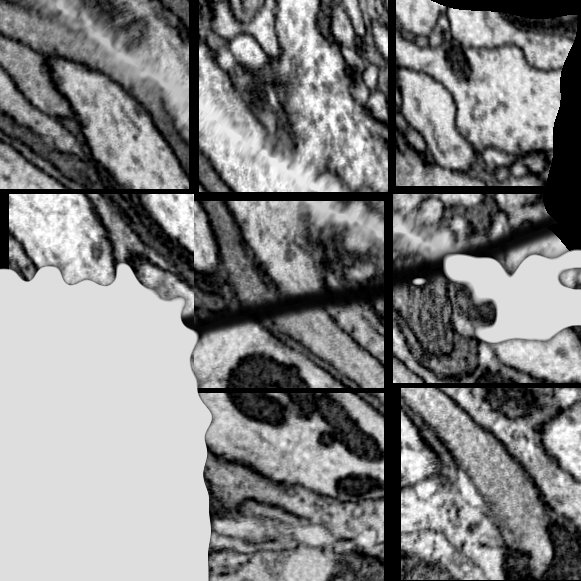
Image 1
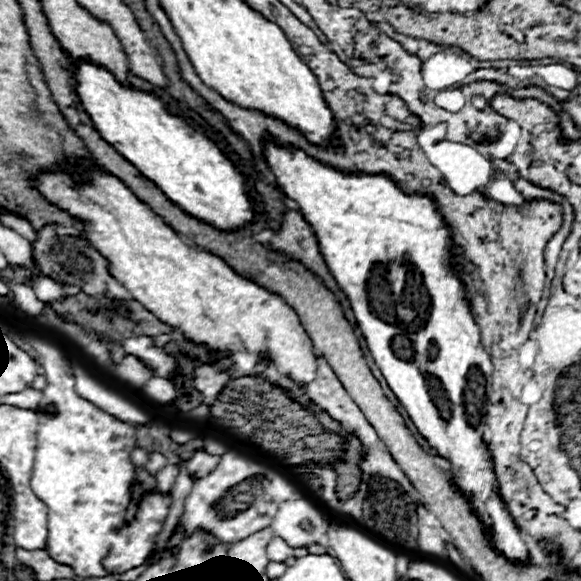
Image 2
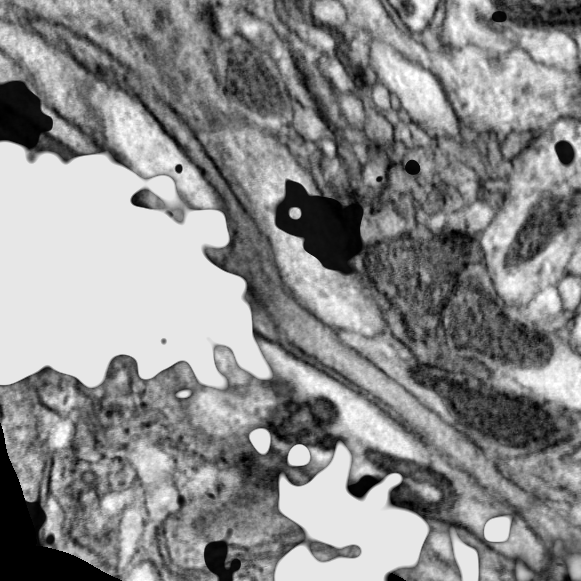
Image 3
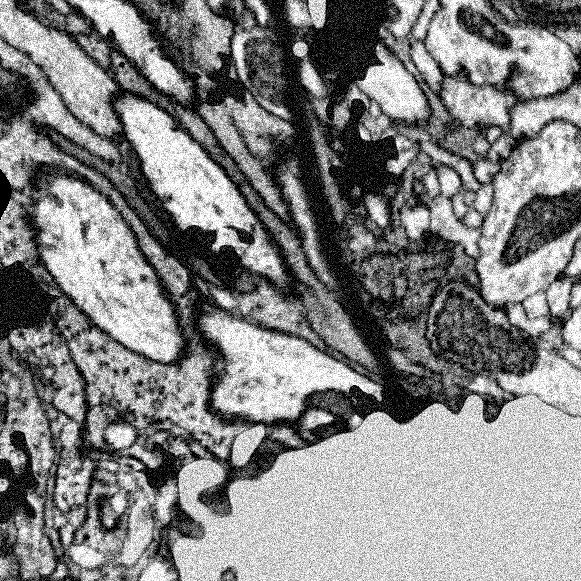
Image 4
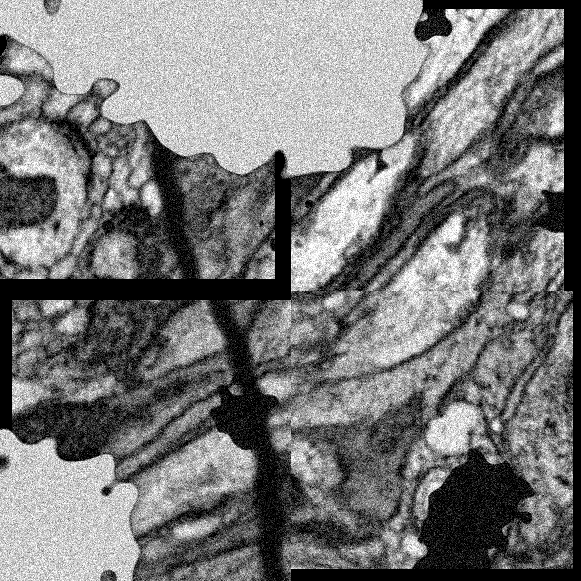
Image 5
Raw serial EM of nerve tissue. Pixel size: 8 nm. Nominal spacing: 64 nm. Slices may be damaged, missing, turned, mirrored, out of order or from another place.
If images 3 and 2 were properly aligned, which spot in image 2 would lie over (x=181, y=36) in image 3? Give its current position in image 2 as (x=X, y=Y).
(x=35, y=179)

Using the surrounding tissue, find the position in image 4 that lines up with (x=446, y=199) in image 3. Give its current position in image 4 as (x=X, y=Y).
(x=427, y=204)

